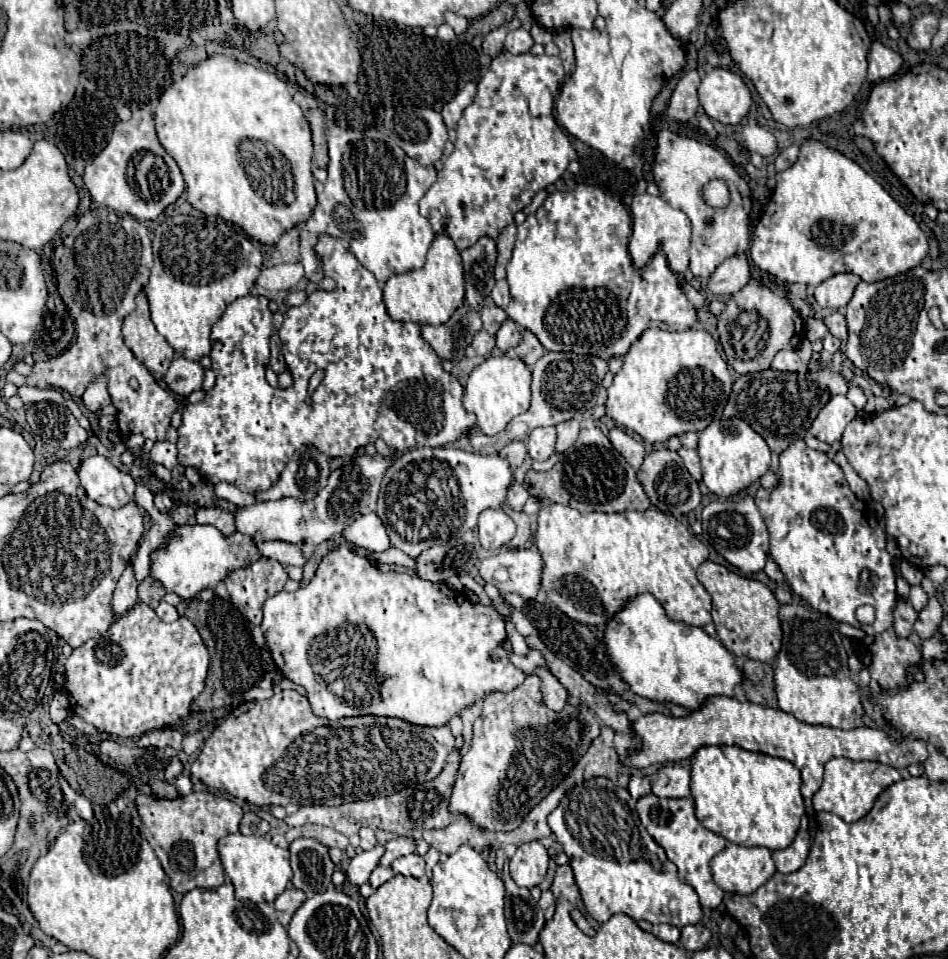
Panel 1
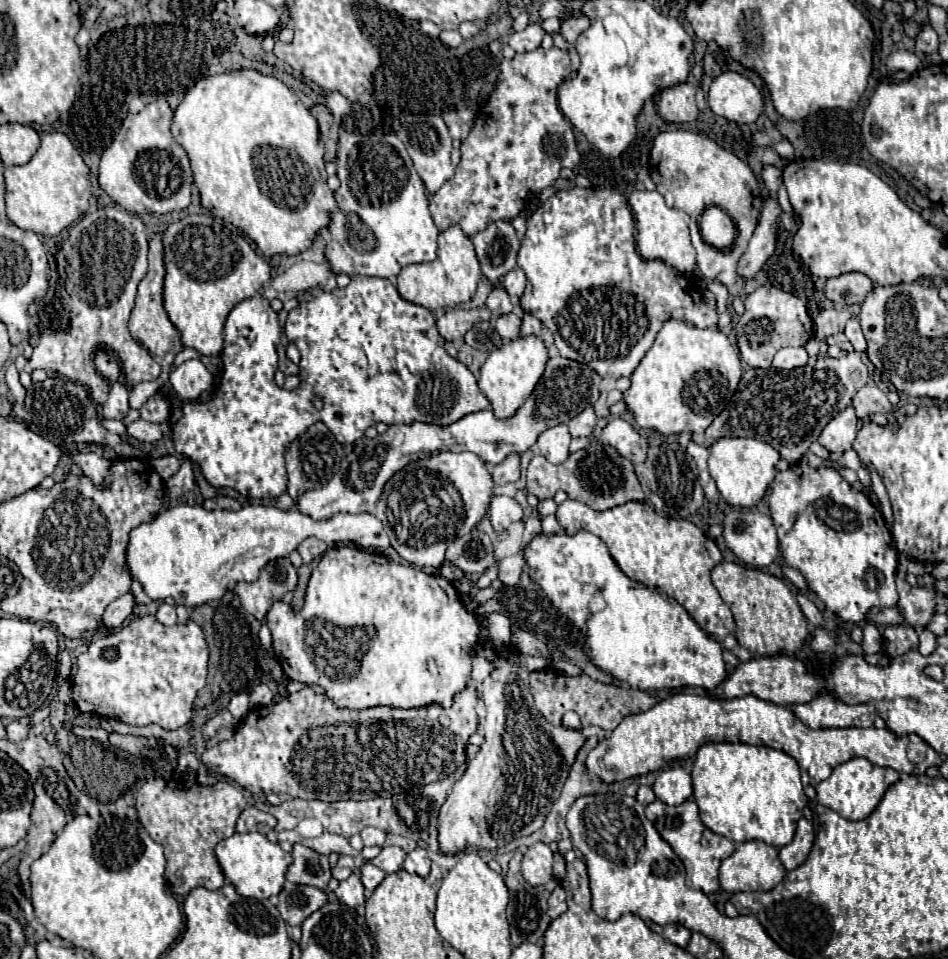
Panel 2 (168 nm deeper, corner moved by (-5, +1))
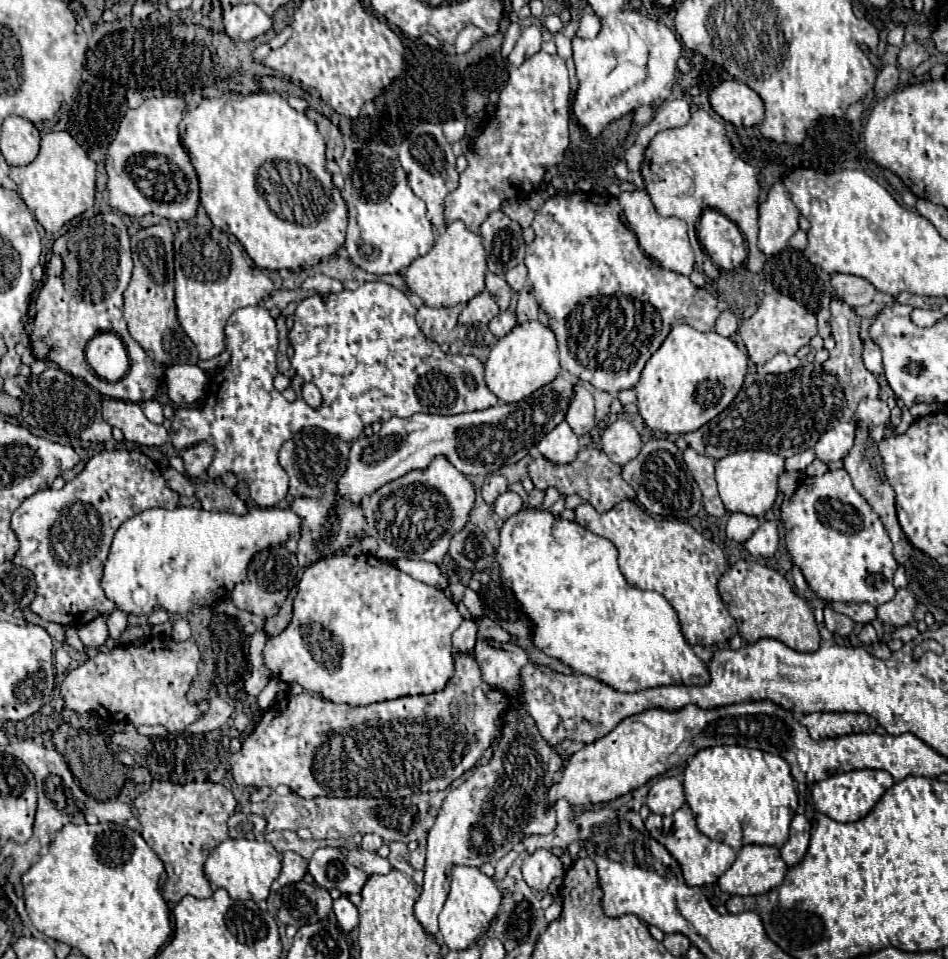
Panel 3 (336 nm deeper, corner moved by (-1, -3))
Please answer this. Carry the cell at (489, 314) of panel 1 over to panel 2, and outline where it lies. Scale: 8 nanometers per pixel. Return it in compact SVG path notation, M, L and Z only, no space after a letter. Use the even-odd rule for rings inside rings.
M501 284L493 286L493 290L489 292L489 296L487 296L487 306L489 306L489 310L493 312L495 318L499 318L501 314L509 314L509 312L513 310L513 304L511 304L511 300L509 300L509 294L505 292L505 288L503 288Z

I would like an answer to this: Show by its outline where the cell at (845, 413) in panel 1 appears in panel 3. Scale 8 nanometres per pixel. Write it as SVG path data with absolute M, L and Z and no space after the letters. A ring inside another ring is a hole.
M841 422L819 438L819 442L815 444L815 454L825 464L841 460L853 448L853 440L855 440L855 424Z

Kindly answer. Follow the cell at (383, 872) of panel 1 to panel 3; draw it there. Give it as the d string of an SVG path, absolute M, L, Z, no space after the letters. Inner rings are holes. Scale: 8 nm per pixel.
M319 848L309 860L309 874L321 888L339 888L343 894L359 894L369 880L369 874L349 864L335 848Z

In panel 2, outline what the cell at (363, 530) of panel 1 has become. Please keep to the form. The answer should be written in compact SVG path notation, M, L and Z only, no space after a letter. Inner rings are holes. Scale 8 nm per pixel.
M177 504L177 506L171 506L171 508L167 508L165 512L157 514L151 522L143 522L143 524L139 524L137 528L133 528L133 532L129 534L129 546L127 546L127 556L125 556L127 560L125 560L125 564L127 564L127 570L129 570L131 578L137 580L137 582L141 582L145 594L147 594L151 600L173 598L175 604L193 608L193 606L207 604L207 602L211 602L211 600L219 600L225 592L233 592L235 584L241 582L241 580L245 580L245 582L255 582L257 576L259 576L259 572L261 572L261 568L263 568L269 560L281 558L281 556L289 556L305 538L311 538L311 536L315 536L315 538L319 538L319 540L323 540L323 542L327 542L327 544L333 544L333 542L349 542L349 540L351 540L355 546L361 546L361 548L377 548L377 550L389 548L389 538L387 538L385 530L383 530L381 522L377 522L377 518L373 518L373 514L335 514L335 516L331 516L331 518L327 518L327 520L313 520L311 516L301 514L299 510L279 510L277 506L251 506L251 504L249 504L249 506L243 506L241 510L221 510L221 508L205 510L203 506Z

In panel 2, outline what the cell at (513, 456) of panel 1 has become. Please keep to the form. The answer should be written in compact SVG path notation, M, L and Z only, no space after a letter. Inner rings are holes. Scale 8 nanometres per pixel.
M511 454L505 462L491 468L491 476L495 486L505 486L509 482L519 480L519 454Z

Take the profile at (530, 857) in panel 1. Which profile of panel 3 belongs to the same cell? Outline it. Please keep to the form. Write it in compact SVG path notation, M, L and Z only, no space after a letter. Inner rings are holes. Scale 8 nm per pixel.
M541 848L525 858L521 872L523 872L523 878L529 888L547 890L547 886L553 882L553 878L563 874L563 866L555 854Z

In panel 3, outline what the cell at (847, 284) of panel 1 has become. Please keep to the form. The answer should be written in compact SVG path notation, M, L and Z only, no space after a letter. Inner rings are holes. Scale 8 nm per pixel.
M833 274L831 286L835 290L835 296L841 298L851 308L869 304L873 300L873 294L877 292L875 286L871 282L867 282L865 278L849 276L849 274Z

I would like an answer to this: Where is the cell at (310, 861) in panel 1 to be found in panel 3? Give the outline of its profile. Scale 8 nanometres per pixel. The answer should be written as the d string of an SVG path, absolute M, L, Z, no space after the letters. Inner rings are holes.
M285 852L283 854L283 870L281 870L277 882L281 886L301 882L303 876L307 874L307 870L309 870L309 862L305 858L301 858L297 852Z

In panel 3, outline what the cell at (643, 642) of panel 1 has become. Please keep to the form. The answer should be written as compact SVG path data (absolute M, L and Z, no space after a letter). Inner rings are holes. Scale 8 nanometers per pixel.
M521 510L501 526L497 562L501 576L509 582L523 610L533 620L535 646L567 664L577 674L597 678L621 692L637 692L667 684L705 686L709 682L709 670L683 636L673 606L659 592L643 592L623 578L617 566L617 550L609 540L575 522L553 518L551 512Z

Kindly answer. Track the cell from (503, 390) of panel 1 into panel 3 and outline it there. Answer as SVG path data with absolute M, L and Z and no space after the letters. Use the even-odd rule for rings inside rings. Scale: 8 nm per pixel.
M525 322L517 324L491 348L485 362L485 384L499 398L499 402L519 402L555 380L559 370L557 340L551 328L545 328L539 322Z

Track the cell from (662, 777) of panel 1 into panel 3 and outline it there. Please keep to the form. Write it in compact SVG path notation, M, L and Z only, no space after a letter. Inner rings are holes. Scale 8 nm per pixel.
M677 778L657 780L647 794L647 806L651 808L651 812L657 814L673 814L683 804L685 804L685 792L683 784Z

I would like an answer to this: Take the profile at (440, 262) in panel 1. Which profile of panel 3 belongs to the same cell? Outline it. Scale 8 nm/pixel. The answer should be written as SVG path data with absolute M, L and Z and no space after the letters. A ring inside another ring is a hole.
M451 222L447 230L433 244L431 252L413 260L405 270L403 278L411 294L419 296L427 306L457 306L465 304L483 292L483 278L487 274L485 266L485 248L479 234L469 232L463 222Z

